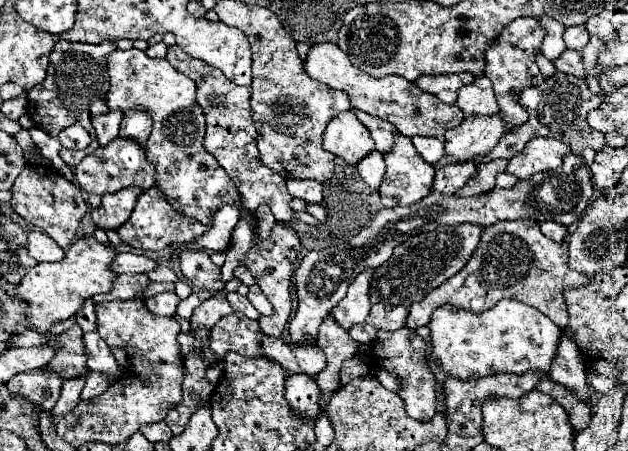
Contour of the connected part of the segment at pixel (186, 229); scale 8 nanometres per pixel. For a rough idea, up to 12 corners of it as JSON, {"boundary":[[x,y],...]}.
{"boundary":[[161,194],[137,198],[117,230],[137,250],[187,244],[213,228],[179,214]]}

